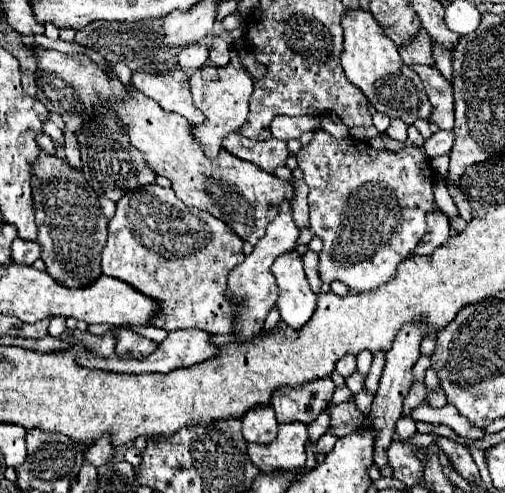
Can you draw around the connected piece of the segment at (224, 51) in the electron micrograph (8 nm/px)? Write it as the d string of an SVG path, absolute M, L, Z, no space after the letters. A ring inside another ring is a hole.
M215 36L211 40L209 58L211 58L213 66L225 66L225 64L229 64L229 46L219 36Z

